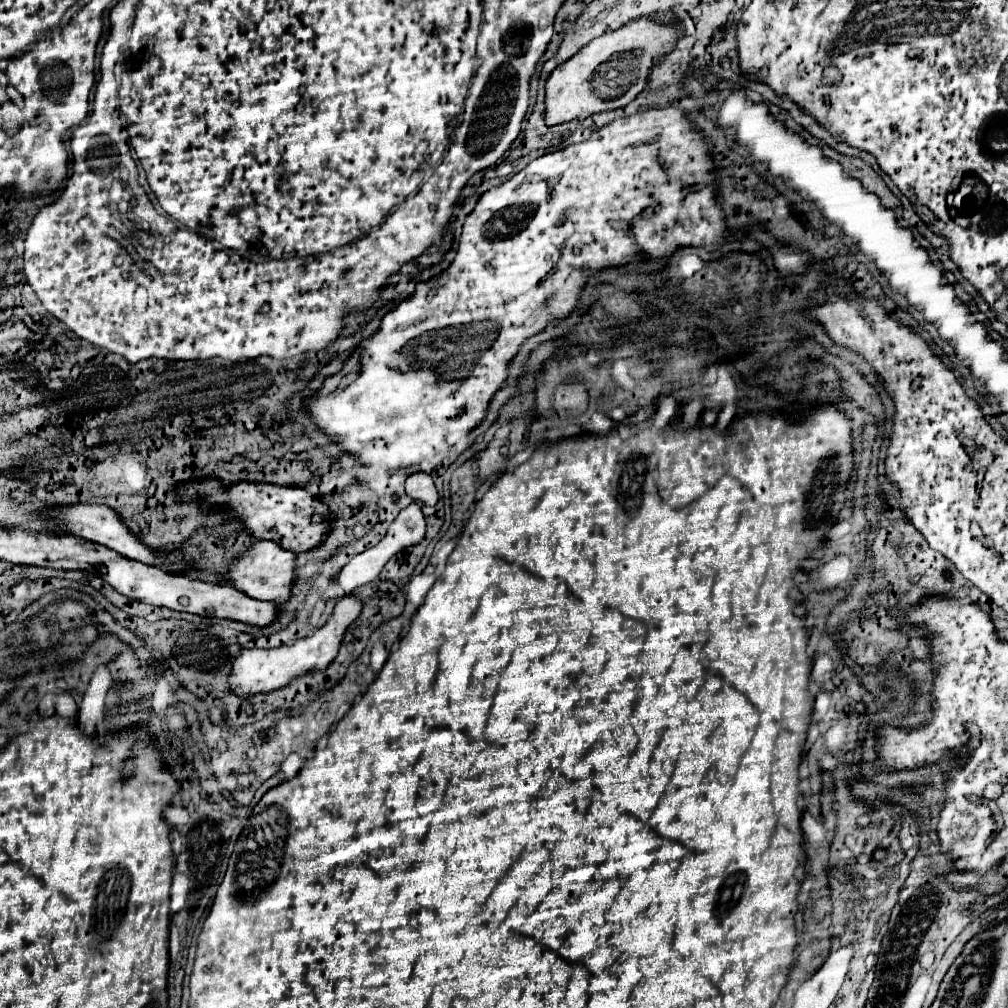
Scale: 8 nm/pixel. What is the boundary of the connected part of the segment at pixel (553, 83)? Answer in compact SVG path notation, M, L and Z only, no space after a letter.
M639 19L617 31L607 31L587 43L577 55L549 73L545 93L545 125L559 125L579 119L581 115L593 115L629 105L637 93L643 91L655 59L671 51L679 35L679 29Z

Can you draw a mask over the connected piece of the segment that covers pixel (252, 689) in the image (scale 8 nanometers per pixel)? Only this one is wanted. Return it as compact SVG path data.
M343 597L337 607L333 617L325 623L325 627L317 629L313 635L303 637L299 641L295 641L289 647L277 647L277 649L243 649L239 659L233 663L233 675L231 675L231 689L241 695L253 695L253 693L261 693L261 691L273 691L277 687L285 687L291 679L295 679L297 675L303 675L311 669L325 669L339 651L339 643L341 637L345 633L345 629L357 619L357 615L361 613L361 603L353 597Z

